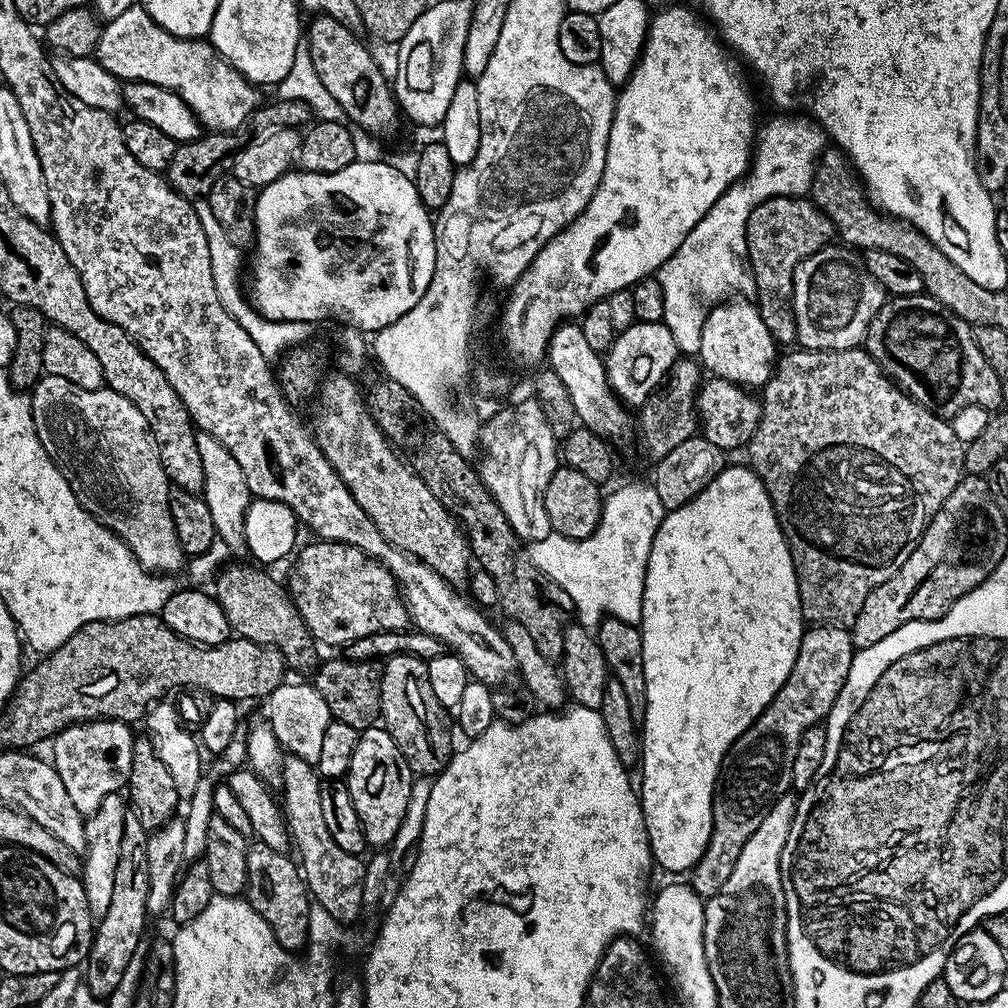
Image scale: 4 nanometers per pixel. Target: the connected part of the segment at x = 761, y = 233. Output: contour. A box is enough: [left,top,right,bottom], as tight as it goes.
[746,196,834,346]

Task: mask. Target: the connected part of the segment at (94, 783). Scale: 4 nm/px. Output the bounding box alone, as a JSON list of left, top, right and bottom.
[51,720,134,817]

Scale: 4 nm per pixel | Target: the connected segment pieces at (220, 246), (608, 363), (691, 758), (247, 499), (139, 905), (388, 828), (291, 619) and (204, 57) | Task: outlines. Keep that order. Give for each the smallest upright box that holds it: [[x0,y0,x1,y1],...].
[[193,198,316,360],[603,322,678,410],[638,466,806,873],[197,433,252,555],[86,811,150,998],[346,726,413,850],[214,563,317,672],[94,6,262,133]]

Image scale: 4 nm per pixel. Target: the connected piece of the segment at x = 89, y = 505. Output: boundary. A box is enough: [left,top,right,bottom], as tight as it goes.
[30,374,186,574]

